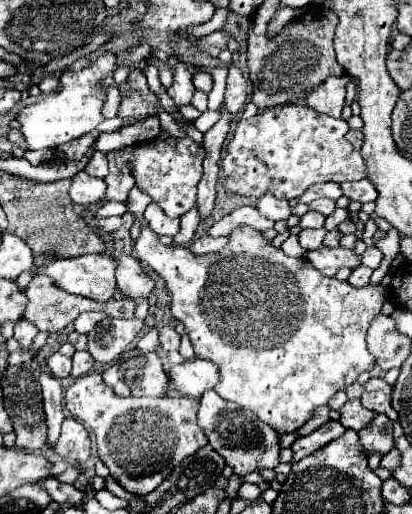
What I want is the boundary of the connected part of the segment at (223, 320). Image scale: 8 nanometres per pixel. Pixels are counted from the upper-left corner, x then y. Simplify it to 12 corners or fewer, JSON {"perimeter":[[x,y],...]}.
{"perimeter":[[150,228],[214,388],[296,432],[376,364],[384,286],[254,228],[194,256]]}

